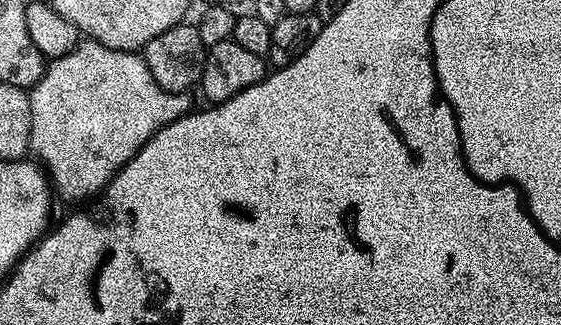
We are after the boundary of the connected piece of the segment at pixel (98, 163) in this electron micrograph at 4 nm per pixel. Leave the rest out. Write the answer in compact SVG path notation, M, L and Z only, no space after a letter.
M85 38L77 43L74 49L70 49L70 53L66 53L62 57L51 60L45 66L42 77L28 91L28 100L30 101L30 151L31 154L38 160L39 166L43 167L45 175L51 190L57 196L60 195L68 203L76 203L72 205L80 205L83 199L91 200L93 197L99 196L115 175L122 170L126 164L134 157L134 153L138 153L138 149L142 149L142 145L146 145L146 141L150 141L150 137L158 129L162 129L166 125L170 125L170 121L181 119L183 115L187 115L193 110L193 96L182 91L164 91L162 85L158 85L158 81L154 81L154 77L150 77L150 69L146 65L143 54L134 51L119 51L113 47L102 45L98 41L90 38Z

